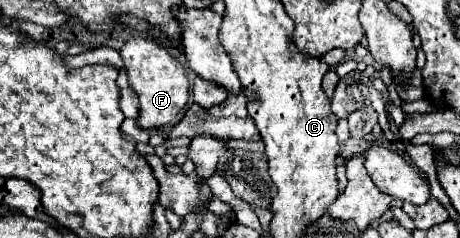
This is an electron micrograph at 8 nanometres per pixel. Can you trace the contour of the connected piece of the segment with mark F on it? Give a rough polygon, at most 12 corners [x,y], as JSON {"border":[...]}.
{"border":[[156,40],[120,50],[140,100],[138,126],[156,130],[188,102],[184,66]]}

